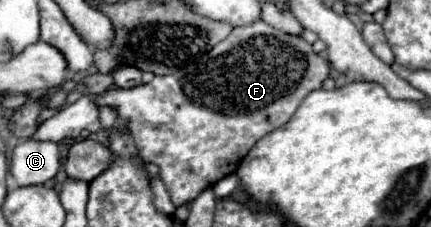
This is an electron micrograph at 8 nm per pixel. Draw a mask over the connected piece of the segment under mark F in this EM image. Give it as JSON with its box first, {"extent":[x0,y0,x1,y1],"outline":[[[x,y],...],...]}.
{"extent":[102,21,328,207],"outline":[[[254,21],[244,27],[234,27],[232,33],[218,43],[214,55],[210,55],[210,65],[200,65],[194,71],[178,71],[174,75],[158,75],[148,85],[102,93],[102,105],[114,107],[128,123],[128,131],[138,145],[140,157],[146,163],[156,163],[160,167],[160,177],[172,203],[178,207],[190,203],[204,189],[234,173],[254,143],[282,127],[294,115],[302,99],[310,91],[322,87],[328,73],[328,61],[316,55],[312,45],[302,37],[282,33],[264,21]]]}

